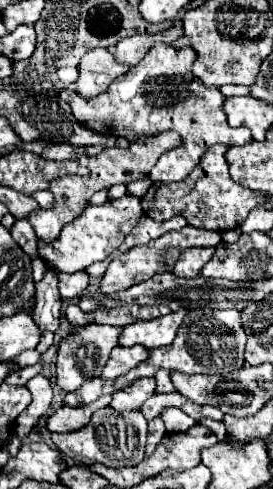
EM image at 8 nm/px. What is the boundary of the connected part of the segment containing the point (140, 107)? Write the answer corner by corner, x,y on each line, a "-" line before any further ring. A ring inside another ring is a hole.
155,44
137,66
119,76
119,80
115,80
111,88
97,98
83,98
71,88
63,88
59,98
71,106
73,116
81,126
105,136
125,136
133,142
143,134
157,134
163,130
179,132
183,144
163,154
149,174
155,184
179,182
191,172
191,168
195,168
199,158
213,144
243,146
251,140
251,132
247,128
231,128
227,124
227,116
223,112
225,96
217,88
207,88
199,78
195,78
191,72
193,62
193,48

